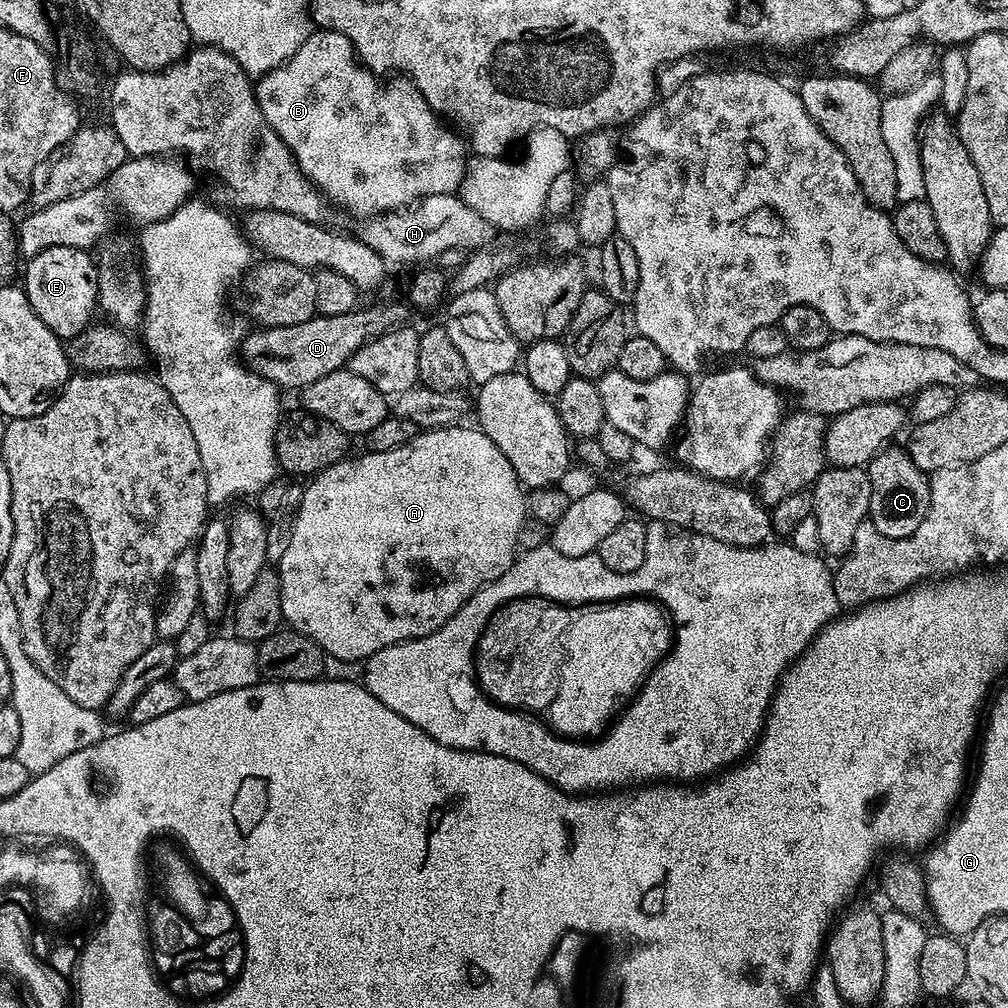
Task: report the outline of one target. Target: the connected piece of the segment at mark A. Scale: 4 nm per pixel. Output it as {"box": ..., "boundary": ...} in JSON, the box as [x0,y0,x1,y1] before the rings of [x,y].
{"box":[278,426,526,662],"boundary":[[[449,426],[421,431],[410,442],[385,452],[365,451],[364,456],[345,458],[323,468],[307,481],[292,524],[290,543],[286,554],[278,565],[280,574],[280,601],[282,602],[283,623],[291,631],[300,632],[310,638],[329,657],[336,660],[360,660],[367,662],[378,650],[386,646],[401,644],[407,640],[417,640],[442,627],[480,589],[483,584],[494,582],[512,565],[518,555],[516,539],[519,528],[526,517],[526,492],[520,479],[514,474],[506,454],[490,442],[485,432],[464,426]]]}

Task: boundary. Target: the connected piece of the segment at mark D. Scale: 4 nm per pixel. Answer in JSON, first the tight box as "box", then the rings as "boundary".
{"box":[238,302,409,390],"boundary":[[[404,302],[376,304],[373,308],[362,306],[337,316],[317,314],[306,322],[298,322],[294,326],[261,327],[256,330],[260,332],[252,332],[245,340],[243,337],[239,341],[238,356],[244,367],[266,378],[277,388],[303,390],[306,386],[310,386],[310,382],[318,382],[318,378],[326,378],[326,374],[341,371],[363,344],[368,344],[382,334],[407,325],[408,311],[409,305]]]}

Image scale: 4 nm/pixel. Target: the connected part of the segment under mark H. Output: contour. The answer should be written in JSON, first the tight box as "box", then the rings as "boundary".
{"box":[358,194,498,266],"boundary":[[[456,194],[425,196],[423,200],[418,200],[409,207],[398,208],[394,212],[384,212],[380,216],[367,217],[361,224],[364,225],[361,226],[360,232],[358,231],[358,238],[366,242],[366,246],[370,246],[370,250],[377,252],[389,265],[424,266],[435,261],[446,250],[458,250],[459,248],[475,250],[489,247],[495,241],[492,239],[498,236],[497,229],[493,228],[490,222],[486,222],[482,214],[470,210],[470,206],[466,206],[464,200]]]}

